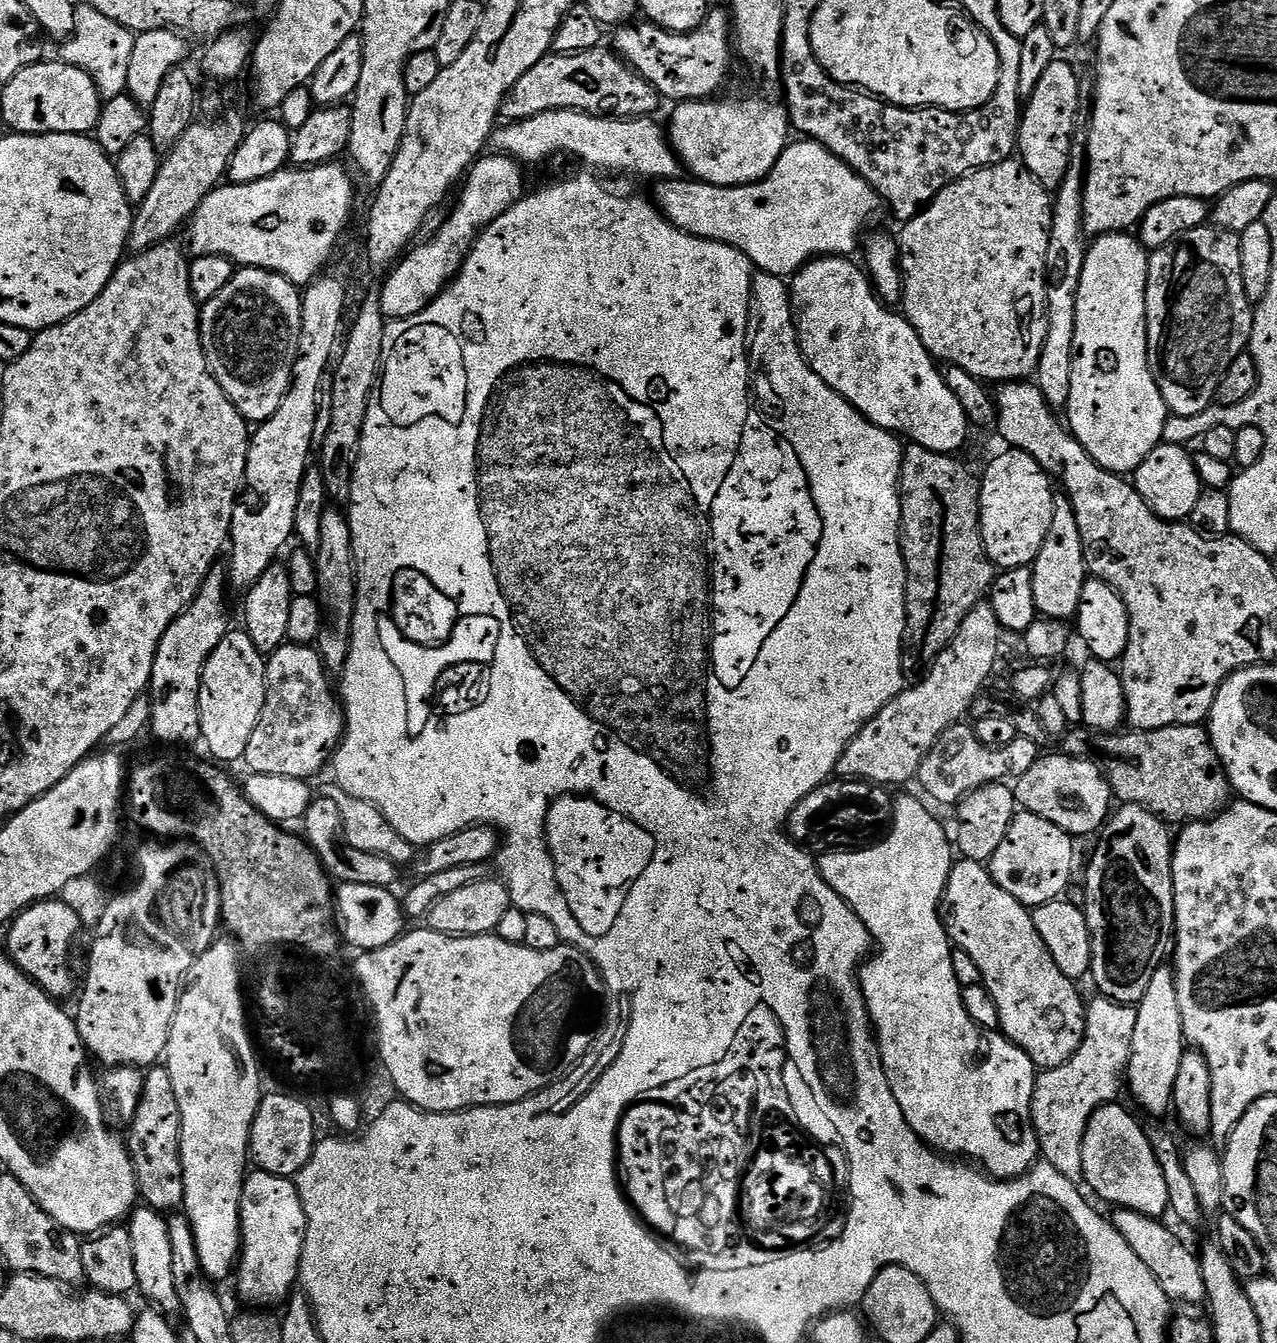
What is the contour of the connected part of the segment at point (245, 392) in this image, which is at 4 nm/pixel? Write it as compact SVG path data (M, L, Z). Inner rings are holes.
M241 267L239 270L233 271L230 282L226 282L226 286L222 286L222 290L218 290L218 294L214 298L203 301L200 309L200 341L202 342L202 350L206 354L208 368L222 386L224 393L230 398L230 402L242 413L244 419L253 425L259 426L272 417L274 410L278 410L278 406L282 406L282 398L288 393L288 388L292 384L292 371L298 354L298 338L302 330L301 299L301 289L277 272L268 272L265 268Z

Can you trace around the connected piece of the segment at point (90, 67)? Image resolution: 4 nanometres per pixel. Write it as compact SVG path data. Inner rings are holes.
M82 4L76 9L74 30L60 45L59 59L77 65L95 79L96 87L105 99L123 95L127 91L130 59L135 35L122 25L110 20L94 7Z

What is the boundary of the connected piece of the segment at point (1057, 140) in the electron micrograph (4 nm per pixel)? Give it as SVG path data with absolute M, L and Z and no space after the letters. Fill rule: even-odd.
M1057 58L1042 74L1034 94L1026 97L1020 118L1020 135L1018 137L1018 156L1024 167L1034 174L1034 178L1043 188L1059 188L1062 178L1068 173L1068 163L1072 157L1074 137L1078 131L1076 115L1080 112L1081 77L1064 61Z

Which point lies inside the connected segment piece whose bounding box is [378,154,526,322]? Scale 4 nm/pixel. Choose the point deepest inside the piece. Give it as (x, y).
(494, 183)

